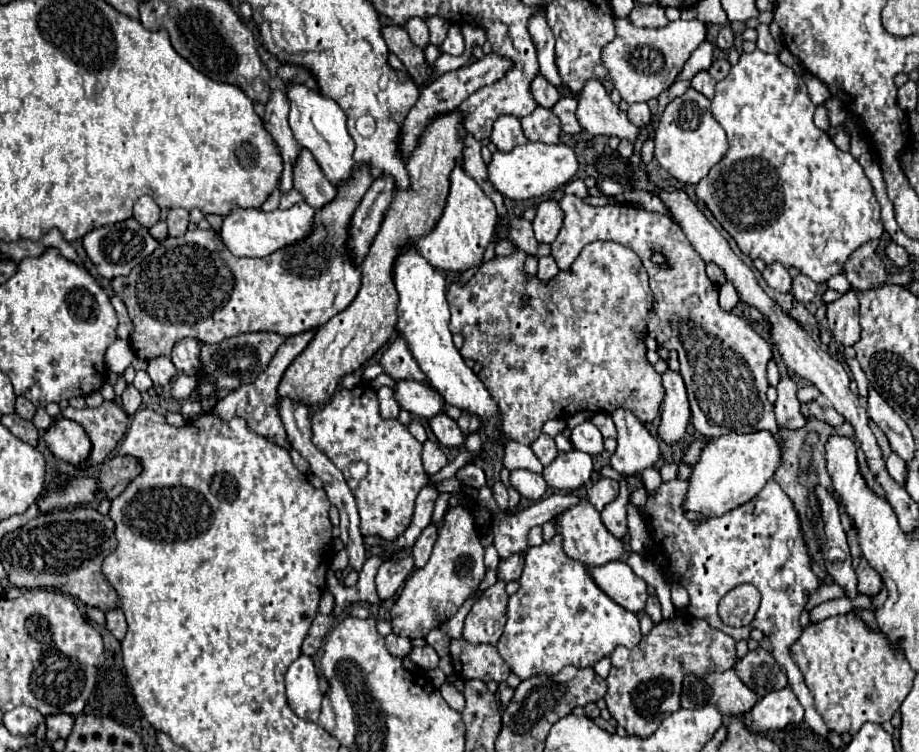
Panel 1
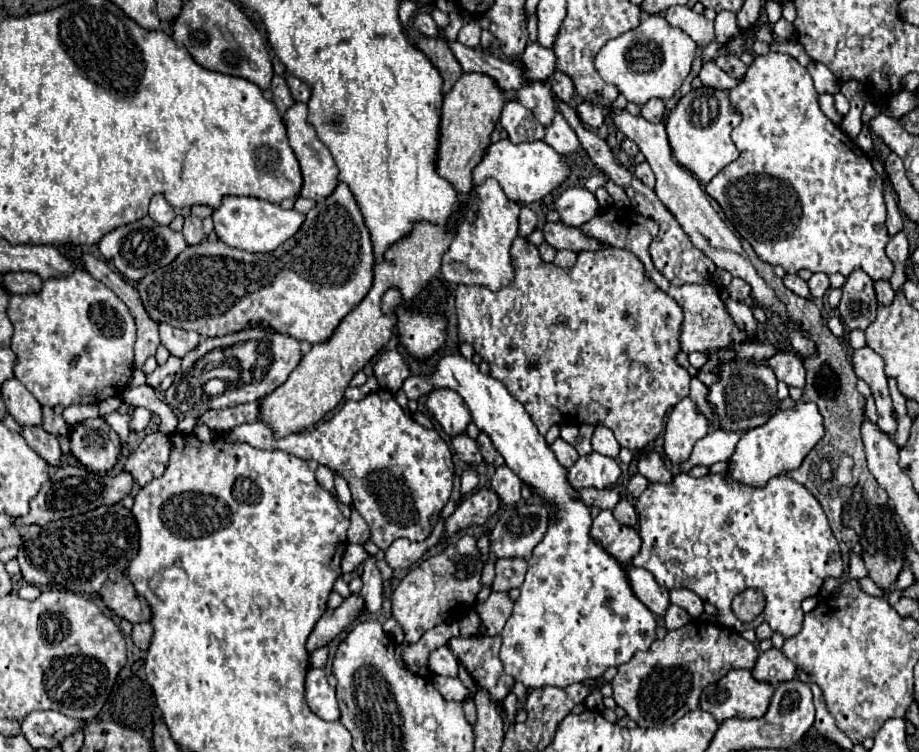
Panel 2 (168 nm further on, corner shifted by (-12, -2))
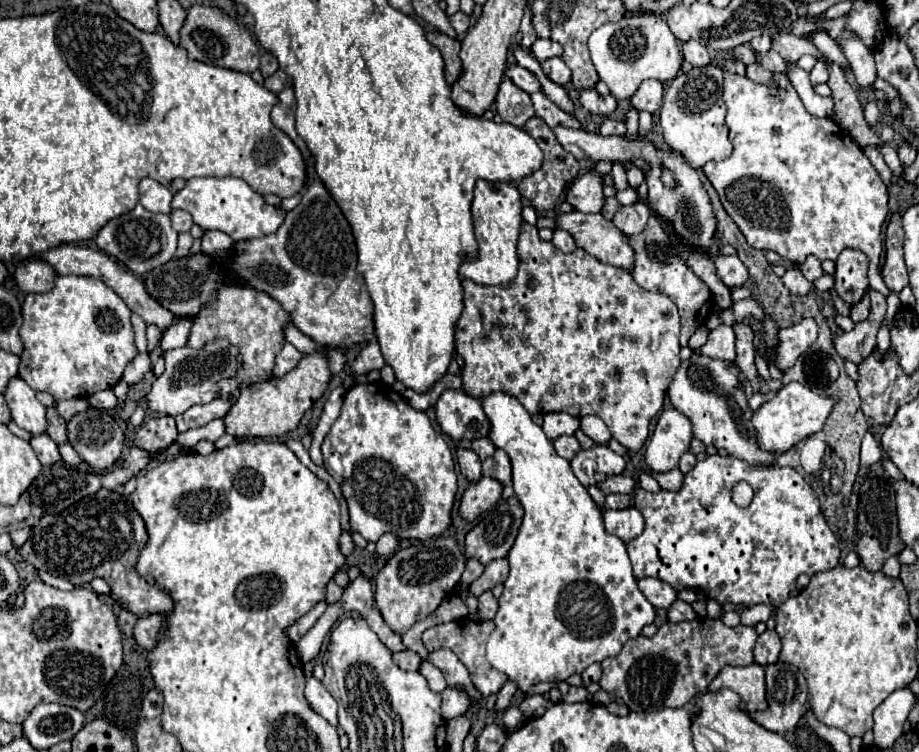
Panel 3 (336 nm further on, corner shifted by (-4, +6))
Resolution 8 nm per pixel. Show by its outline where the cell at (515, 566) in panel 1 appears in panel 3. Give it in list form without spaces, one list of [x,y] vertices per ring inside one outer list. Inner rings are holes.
[[[507,558],[501,560],[493,560],[485,566],[485,572],[469,586],[469,594],[471,596],[481,596],[487,590],[493,590],[493,586],[503,584],[507,580],[509,574],[509,562]]]

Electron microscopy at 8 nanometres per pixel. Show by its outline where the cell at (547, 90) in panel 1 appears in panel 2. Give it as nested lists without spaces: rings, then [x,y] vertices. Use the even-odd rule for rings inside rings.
[[[555,72],[553,74],[553,82],[551,82],[551,92],[555,98],[559,98],[561,102],[571,102],[573,94],[575,94],[575,88],[573,88],[573,82],[569,76],[565,76],[563,72]]]

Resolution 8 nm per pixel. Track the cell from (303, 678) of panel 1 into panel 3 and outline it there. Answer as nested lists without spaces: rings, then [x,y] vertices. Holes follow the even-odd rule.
[[[307,678],[307,686],[305,686],[305,698],[311,704],[311,708],[323,716],[329,724],[333,724],[335,728],[339,726],[337,722],[337,702],[335,698],[325,690],[325,686],[315,680],[315,678]]]

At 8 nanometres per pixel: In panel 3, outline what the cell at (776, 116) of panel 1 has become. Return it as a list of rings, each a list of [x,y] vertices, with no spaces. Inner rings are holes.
[[[775,50],[757,54],[757,62],[775,74],[781,88],[775,90],[755,84],[745,76],[725,74],[723,102],[727,106],[727,126],[731,130],[729,140],[733,142],[733,154],[725,160],[711,160],[703,166],[703,172],[715,186],[721,204],[735,220],[749,246],[759,250],[775,250],[785,260],[803,264],[809,254],[815,254],[819,260],[837,260],[843,248],[865,252],[869,258],[869,286],[883,296],[889,296],[891,290],[879,274],[879,256],[883,250],[881,230],[889,214],[887,186],[849,132],[833,120],[815,118],[805,110],[799,94],[781,74],[787,62]]]

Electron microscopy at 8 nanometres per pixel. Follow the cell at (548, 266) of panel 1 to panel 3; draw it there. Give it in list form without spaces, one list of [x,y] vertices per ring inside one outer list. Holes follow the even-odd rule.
[[[557,228],[555,230],[555,234],[553,234],[553,240],[551,240],[559,250],[563,250],[563,252],[575,252],[577,250],[577,244],[575,244],[575,240],[573,240],[573,236],[569,234],[569,232],[565,232],[565,230],[561,230],[561,228]]]

